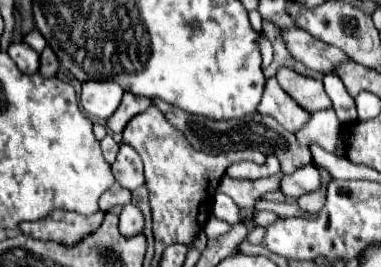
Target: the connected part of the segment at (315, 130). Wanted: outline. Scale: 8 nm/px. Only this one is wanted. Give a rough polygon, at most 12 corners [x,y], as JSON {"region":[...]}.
{"region":[[333,109],[317,111],[305,131],[297,131],[303,145],[319,143],[337,153],[339,119]]}

